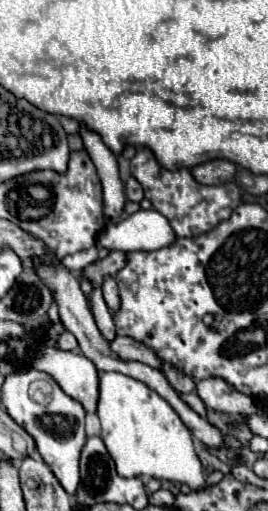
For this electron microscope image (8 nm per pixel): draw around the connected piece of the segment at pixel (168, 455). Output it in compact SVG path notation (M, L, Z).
M104 372L100 376L98 418L102 424L102 440L116 462L116 470L124 478L150 476L156 480L186 482L192 490L206 488L200 458L194 450L192 432L174 408L140 380L120 372Z

